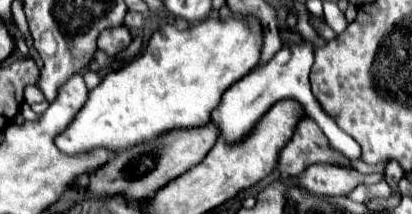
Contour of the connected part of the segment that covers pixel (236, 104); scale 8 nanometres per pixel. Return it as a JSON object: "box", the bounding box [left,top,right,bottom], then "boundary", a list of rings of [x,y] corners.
{"box":[211,43,359,159],"boundary":[[[301,43],[301,45],[283,45],[283,49],[265,65],[257,67],[253,73],[245,75],[243,79],[239,79],[235,85],[231,85],[219,105],[211,111],[211,123],[215,125],[219,137],[223,141],[227,141],[227,145],[237,145],[239,141],[247,139],[253,129],[255,123],[261,121],[261,117],[267,113],[267,109],[271,109],[277,101],[281,99],[295,99],[301,103],[301,107],[305,109],[305,113],[317,121],[317,125],[323,129],[325,137],[329,139],[331,149],[337,149],[339,153],[343,153],[349,159],[359,159],[359,145],[347,135],[343,133],[335,121],[331,121],[331,117],[325,117],[323,109],[317,105],[311,89],[309,89],[309,71],[313,65],[313,55],[311,55],[311,43]]]}

